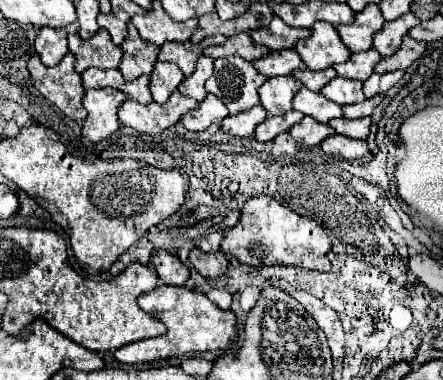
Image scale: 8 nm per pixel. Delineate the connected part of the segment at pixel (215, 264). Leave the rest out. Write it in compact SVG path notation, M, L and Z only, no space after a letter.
M193 248L189 252L191 264L197 268L197 272L205 278L217 278L227 274L229 260L223 252L201 252L199 248Z

